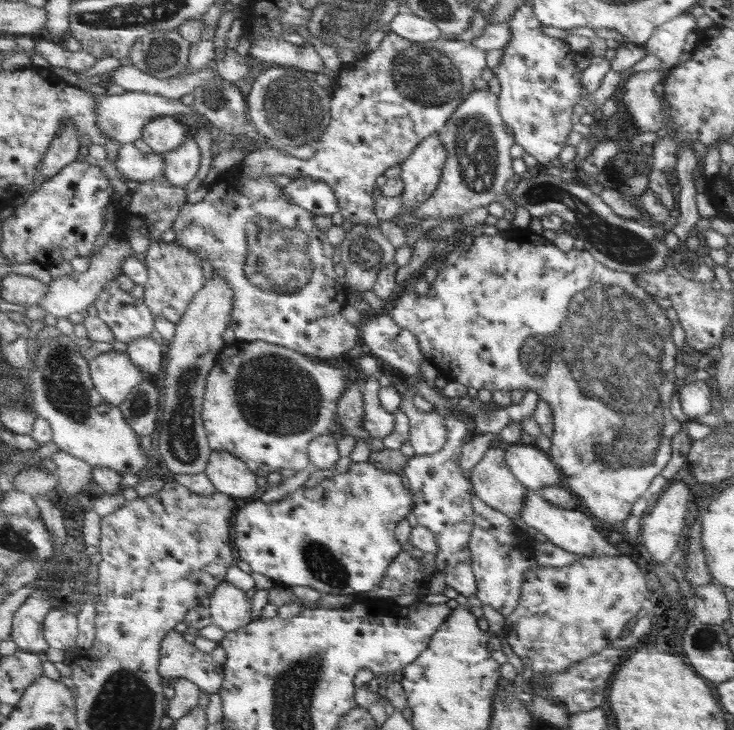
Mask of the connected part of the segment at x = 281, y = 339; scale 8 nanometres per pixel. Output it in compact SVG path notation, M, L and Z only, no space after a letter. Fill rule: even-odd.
M242 162L238 166L234 166L229 173L217 180L210 186L209 195L199 203L188 203L181 212L181 216L176 221L173 238L186 248L191 248L202 260L209 260L215 266L215 274L221 274L237 292L235 298L235 310L233 312L233 322L231 328L234 330L237 340L258 342L260 340L273 343L278 346L287 346L292 350L296 350L301 354L310 354L310 357L318 357L323 360L333 359L350 353L359 346L361 340L361 325L350 324L344 318L344 308L350 305L352 292L349 288L340 284L338 278L341 275L338 263L339 247L332 244L327 232L324 232L318 224L316 224L316 215L303 206L296 204L278 184L274 183L273 176L251 177L243 171Z

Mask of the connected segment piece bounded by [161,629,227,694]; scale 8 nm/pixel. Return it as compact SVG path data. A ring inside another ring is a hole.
M172 630L161 648L161 673L166 678L179 677L195 682L204 693L216 694L227 679L225 665L210 652L200 650L184 638L184 632Z

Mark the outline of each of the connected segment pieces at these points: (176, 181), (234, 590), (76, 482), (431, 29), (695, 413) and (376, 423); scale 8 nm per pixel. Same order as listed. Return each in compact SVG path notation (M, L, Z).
M190 137L180 149L161 155L167 162L167 179L174 185L186 188L198 176L202 166L202 150L194 138Z
M224 581L210 599L212 620L226 633L240 630L257 620L252 616L252 600L248 600L246 591L232 581Z
M60 451L52 457L58 466L60 488L68 497L82 492L94 480L93 466L86 460L78 458L66 451Z
M407 9L391 22L391 30L414 42L430 42L440 39L443 30L431 20L422 18Z
M697 380L679 388L678 396L684 414L696 419L712 412L711 392L712 387L706 380Z
M380 374L371 376L362 383L366 401L366 430L376 438L385 439L396 430L394 414L388 412L382 404L380 393Z

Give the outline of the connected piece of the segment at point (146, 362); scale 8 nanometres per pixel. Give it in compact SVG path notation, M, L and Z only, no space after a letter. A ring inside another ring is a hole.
M152 337L139 338L128 345L126 353L147 374L160 374L164 370L165 348Z

